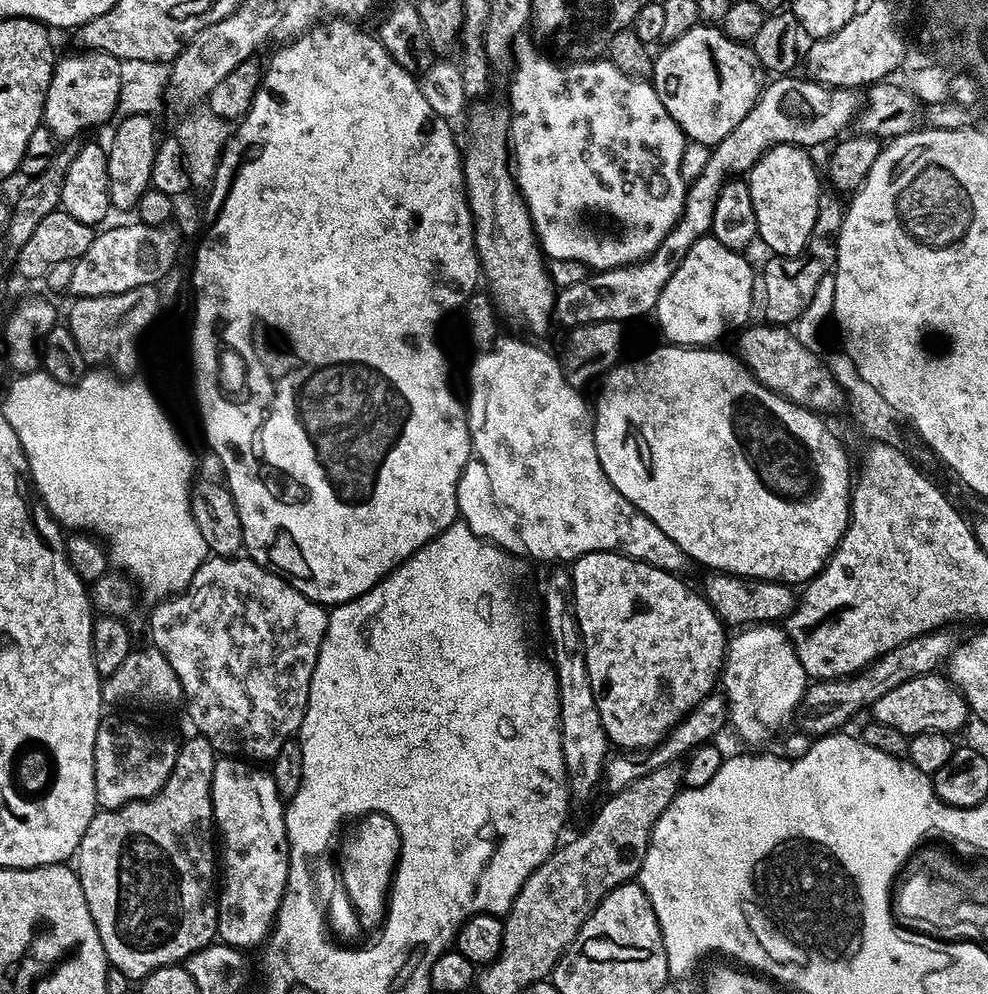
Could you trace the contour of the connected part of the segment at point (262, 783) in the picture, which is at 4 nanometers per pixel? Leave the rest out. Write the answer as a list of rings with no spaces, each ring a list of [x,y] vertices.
[[[220,758],[214,766],[212,779],[212,818],[218,829],[218,836],[224,839],[222,848],[222,883],[218,888],[216,905],[216,934],[219,943],[229,944],[232,948],[249,950],[259,949],[272,933],[276,915],[282,911],[284,891],[288,888],[288,868],[290,853],[288,835],[284,821],[285,801],[274,786],[271,771],[262,769],[244,758]]]

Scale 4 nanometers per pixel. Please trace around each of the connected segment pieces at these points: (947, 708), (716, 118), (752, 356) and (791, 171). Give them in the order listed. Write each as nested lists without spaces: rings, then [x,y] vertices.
[[[929,674],[910,678],[910,682],[894,686],[890,694],[882,694],[882,698],[878,698],[878,702],[872,704],[870,715],[875,723],[894,726],[902,730],[904,736],[911,738],[919,732],[956,734],[956,731],[970,720],[970,709],[964,695],[952,685],[951,680],[940,674]]]
[[[695,24],[655,53],[650,83],[656,88],[666,114],[678,122],[685,137],[715,146],[750,114],[762,91],[762,69],[747,43],[732,41],[719,27]]]
[[[749,323],[739,329],[740,341],[737,342],[735,351],[738,359],[752,371],[758,382],[762,382],[762,386],[774,390],[774,394],[794,402],[800,408],[809,408],[817,414],[836,412],[840,407],[845,407],[843,389],[815,351],[801,344],[787,327],[759,323]]]
[[[793,144],[774,146],[746,173],[750,202],[754,202],[756,235],[777,256],[796,256],[812,237],[820,209],[820,176],[809,153]]]

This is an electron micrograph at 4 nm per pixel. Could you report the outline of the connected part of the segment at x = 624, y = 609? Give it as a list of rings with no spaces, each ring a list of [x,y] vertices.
[[[591,552],[580,556],[571,565],[572,598],[576,602],[576,617],[580,623],[580,637],[584,639],[584,657],[586,658],[586,670],[590,674],[590,686],[594,690],[594,698],[598,706],[598,714],[602,714],[602,726],[606,730],[609,741],[616,744],[620,750],[636,750],[632,748],[644,748],[651,750],[667,736],[669,730],[675,726],[682,717],[702,698],[713,695],[715,686],[721,679],[724,670],[724,650],[726,647],[726,625],[715,614],[714,610],[704,601],[703,595],[683,584],[679,575],[663,572],[649,564],[643,564],[640,560],[632,560],[628,556],[621,556],[619,552]]]

